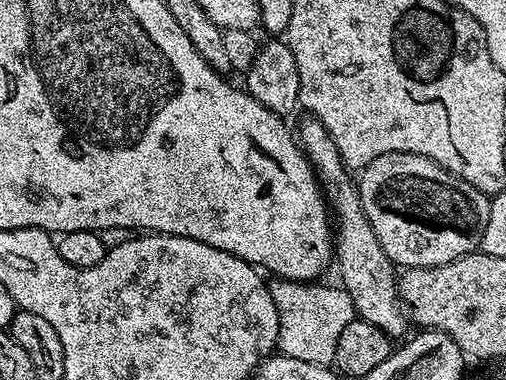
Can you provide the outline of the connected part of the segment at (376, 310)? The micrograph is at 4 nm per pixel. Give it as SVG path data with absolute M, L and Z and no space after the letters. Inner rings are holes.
M310 117L304 120L299 131L297 127L297 138L333 212L333 263L339 266L338 282L349 293L358 318L377 325L392 341L402 340L408 334L409 315L399 297L397 268L385 249L381 249L381 241L377 241L377 233L373 233L373 225L365 217L356 184L349 168L341 161L341 153L337 153L337 145L333 145L333 137L329 137L321 121Z

